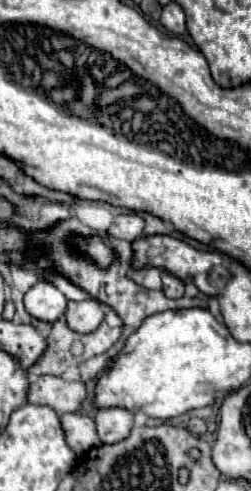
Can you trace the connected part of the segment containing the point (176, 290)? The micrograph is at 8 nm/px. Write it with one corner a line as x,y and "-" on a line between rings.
161,270
161,278
163,278
163,292
167,298
181,298
183,296
183,282
177,276

